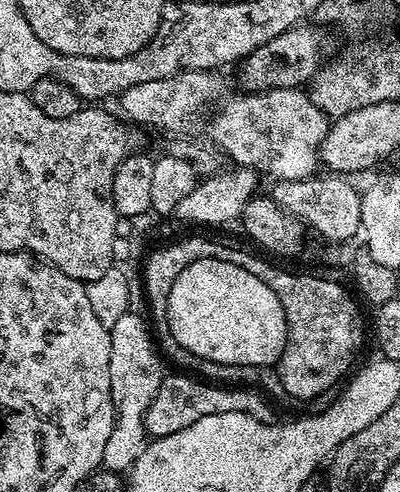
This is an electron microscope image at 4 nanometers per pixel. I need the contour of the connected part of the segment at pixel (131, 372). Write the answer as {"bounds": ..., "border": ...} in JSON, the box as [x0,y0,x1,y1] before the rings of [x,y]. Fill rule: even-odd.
{"bounds":[102,313,165,473],"border":[[[134,313],[117,317],[109,329],[111,348],[109,349],[109,385],[115,406],[115,424],[113,433],[109,433],[109,442],[105,444],[102,466],[116,473],[130,472],[137,457],[143,452],[149,436],[145,425],[145,415],[165,374],[164,356],[153,338],[148,320]]]}

